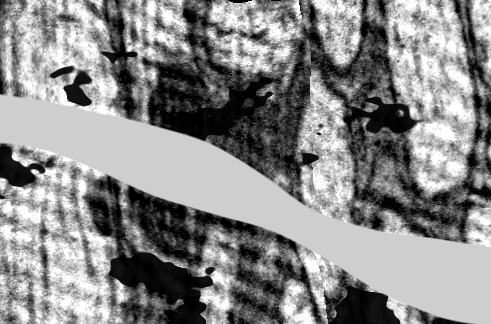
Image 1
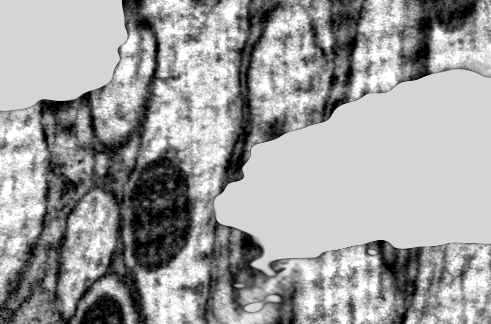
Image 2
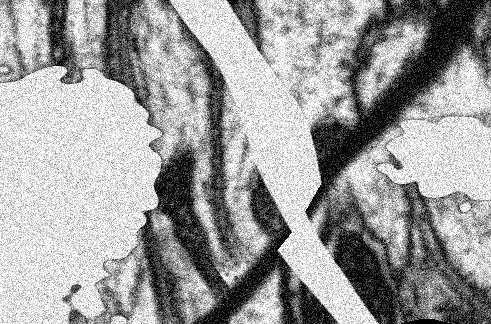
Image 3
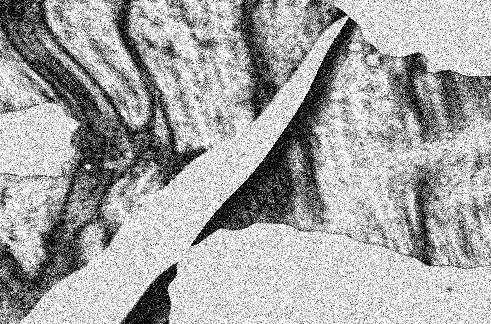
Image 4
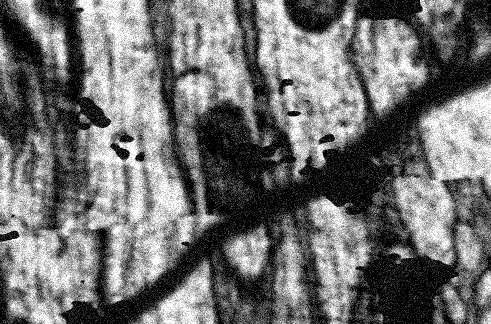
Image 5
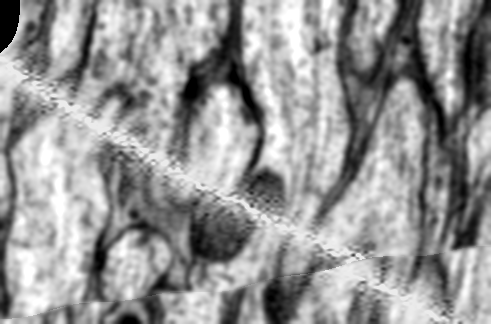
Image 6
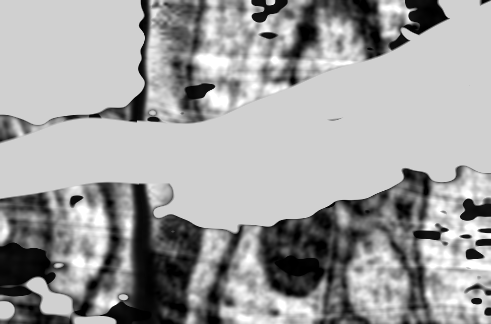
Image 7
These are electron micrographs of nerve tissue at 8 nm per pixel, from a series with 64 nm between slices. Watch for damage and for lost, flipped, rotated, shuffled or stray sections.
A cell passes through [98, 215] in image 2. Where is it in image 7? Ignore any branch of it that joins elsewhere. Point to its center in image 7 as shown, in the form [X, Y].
[378, 288]

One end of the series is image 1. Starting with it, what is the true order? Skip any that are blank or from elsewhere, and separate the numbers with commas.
1, 5, 4, 2, 3, 7, 6

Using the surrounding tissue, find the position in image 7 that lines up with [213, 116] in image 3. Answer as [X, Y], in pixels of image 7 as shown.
[186, 75]

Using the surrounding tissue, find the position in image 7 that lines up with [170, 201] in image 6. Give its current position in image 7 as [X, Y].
[360, 219]

